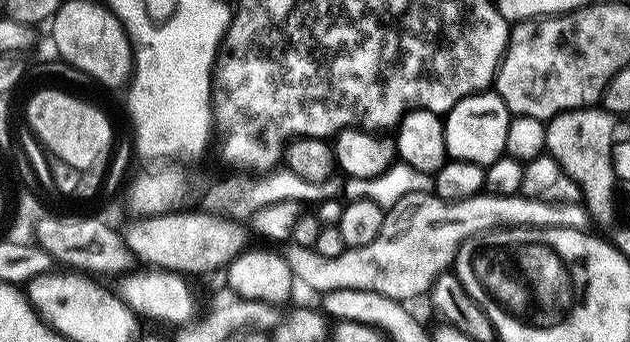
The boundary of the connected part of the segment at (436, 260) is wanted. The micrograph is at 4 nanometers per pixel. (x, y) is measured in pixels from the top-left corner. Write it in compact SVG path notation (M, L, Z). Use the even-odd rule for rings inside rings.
M434 191L405 195L391 209L386 210L381 231L373 243L365 247L344 249L341 255L326 257L309 246L288 244L282 250L289 263L289 271L300 286L308 285L319 295L329 291L352 289L373 291L394 301L411 303L414 297L428 292L441 274L455 264L455 256L462 245L492 231L520 229L581 229L592 224L591 214L582 203L555 204L548 201L484 191L475 197L447 201Z

